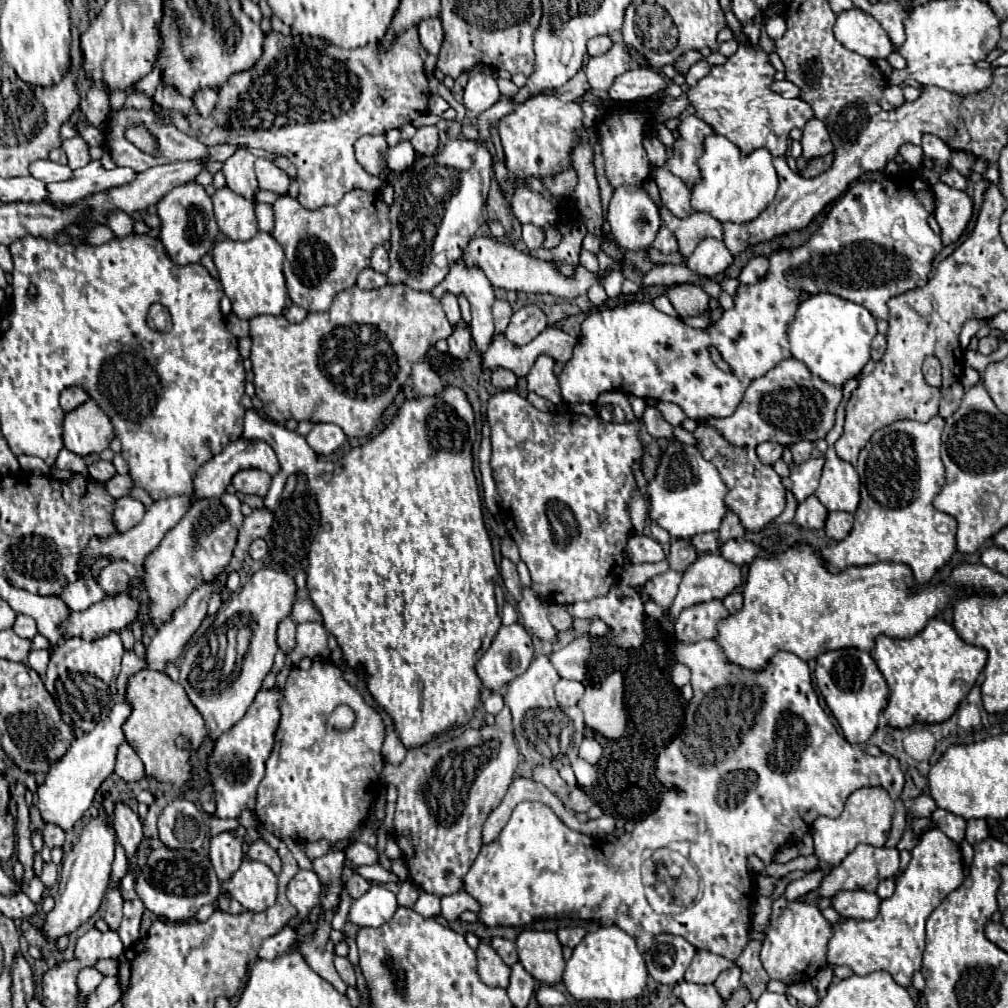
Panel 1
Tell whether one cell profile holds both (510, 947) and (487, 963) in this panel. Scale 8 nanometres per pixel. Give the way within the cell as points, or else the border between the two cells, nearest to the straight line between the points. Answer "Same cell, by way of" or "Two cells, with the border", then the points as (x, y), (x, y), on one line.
Two cells, with the border (488, 942), (498, 953), (498, 956), (511, 967)

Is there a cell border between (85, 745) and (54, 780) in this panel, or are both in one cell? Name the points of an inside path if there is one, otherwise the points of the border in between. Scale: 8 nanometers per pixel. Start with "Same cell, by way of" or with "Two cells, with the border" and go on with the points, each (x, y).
Same cell, by way of (76, 763)

